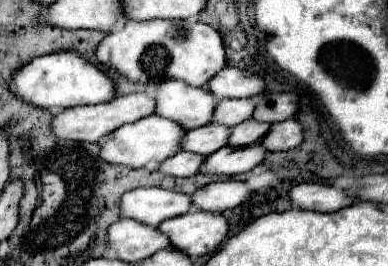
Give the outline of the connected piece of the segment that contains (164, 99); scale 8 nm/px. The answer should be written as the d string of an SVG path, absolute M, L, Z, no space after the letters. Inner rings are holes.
M163 81L155 93L155 113L167 117L187 131L209 123L217 99L203 87L189 87L179 81Z

